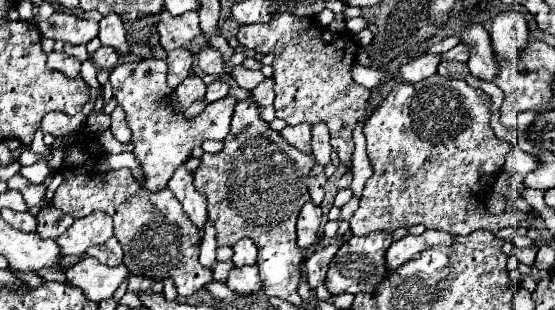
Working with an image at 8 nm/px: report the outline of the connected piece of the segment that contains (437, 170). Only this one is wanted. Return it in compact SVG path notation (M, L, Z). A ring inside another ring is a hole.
M433 74L415 84L397 84L365 122L363 132L373 176L367 180L361 204L349 222L353 236L365 236L379 230L393 232L399 226L413 224L425 224L425 228L463 236L477 228L495 234L505 226L519 228L529 218L529 212L521 212L513 206L501 214L491 214L485 206L485 192L489 192L489 186L481 184L481 180L501 172L511 144L497 138L491 128L491 98L483 90L471 88L465 80L449 80Z

